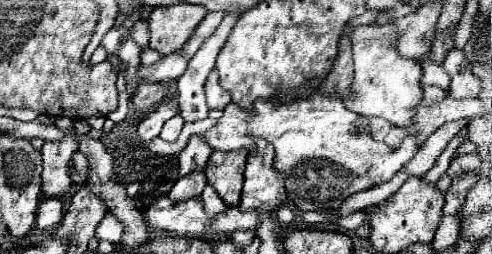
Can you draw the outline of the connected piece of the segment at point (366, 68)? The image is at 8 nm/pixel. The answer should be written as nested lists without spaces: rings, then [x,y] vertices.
[[[393,24],[385,26],[357,26],[351,32],[351,50],[353,50],[353,62],[355,72],[351,78],[349,94],[345,94],[341,100],[347,110],[371,116],[371,118],[383,118],[391,122],[393,126],[409,126],[413,118],[413,108],[423,98],[421,94],[421,64],[409,58],[403,58],[395,48],[397,30]]]

